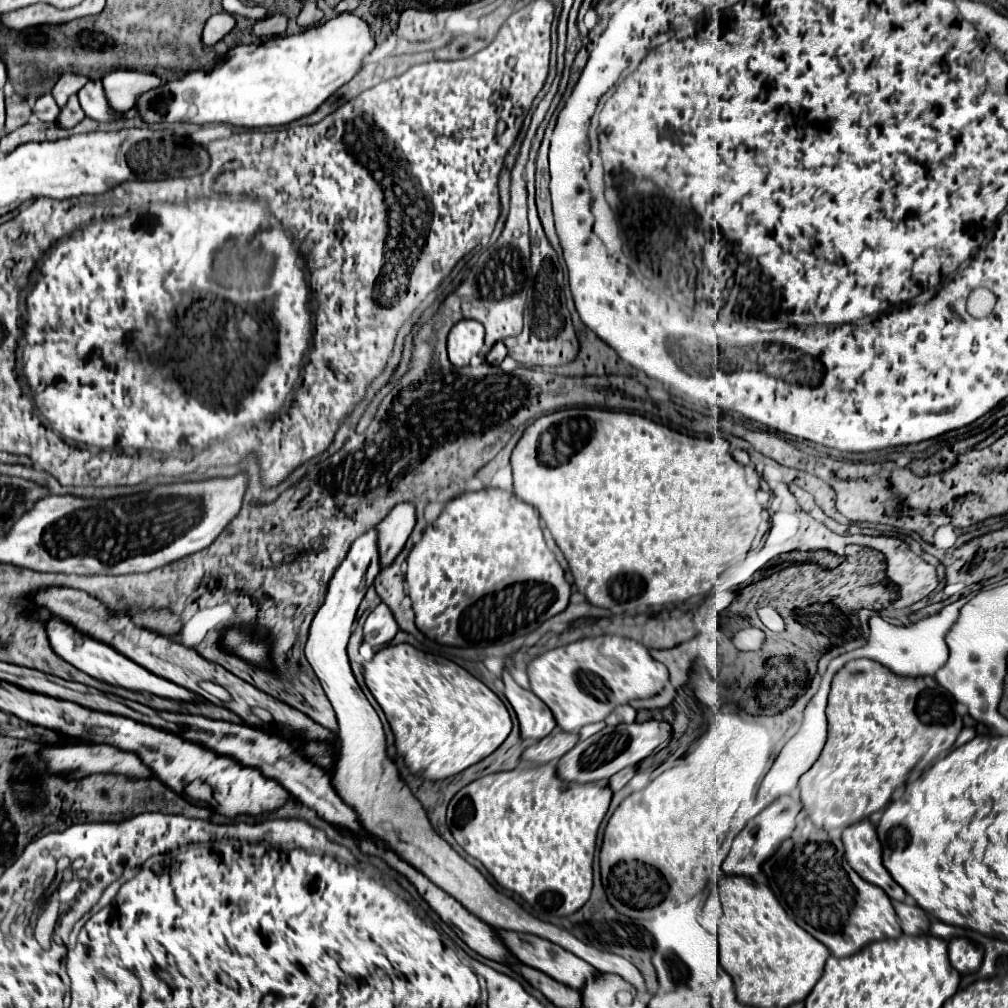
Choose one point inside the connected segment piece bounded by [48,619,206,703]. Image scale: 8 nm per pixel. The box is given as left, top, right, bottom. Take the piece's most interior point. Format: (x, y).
(99, 660)

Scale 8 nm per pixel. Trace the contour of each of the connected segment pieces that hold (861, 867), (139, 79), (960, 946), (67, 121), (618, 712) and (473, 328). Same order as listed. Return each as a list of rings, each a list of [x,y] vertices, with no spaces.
[[[868,819],[844,829],[842,841],[850,867],[864,881],[882,887],[890,899],[904,901],[904,889],[890,877],[890,873],[882,865],[882,847],[876,835],[876,827]]]
[[[112,71],[102,79],[102,87],[106,93],[106,99],[112,109],[116,111],[128,111],[134,107],[136,99],[150,89],[156,89],[164,85],[164,81],[150,73],[140,71]]]
[[[956,937],[956,939],[948,941],[948,955],[950,955],[952,967],[956,967],[956,971],[960,971],[960,975],[978,971],[978,967],[982,965],[982,957],[984,957],[982,951],[978,951],[964,937]]]
[[[70,95],[68,97],[68,103],[60,109],[60,115],[56,119],[56,125],[68,129],[68,127],[74,127],[76,123],[80,123],[82,119],[84,119],[84,111],[82,111],[82,107],[78,103],[78,97],[76,95]]]
[[[620,705],[620,707],[616,707],[616,709],[606,717],[606,725],[634,723],[634,717],[636,717],[636,709],[632,709],[630,705]]]
[[[458,321],[448,333],[448,357],[452,365],[468,365],[472,355],[478,355],[484,345],[484,327],[478,321]]]

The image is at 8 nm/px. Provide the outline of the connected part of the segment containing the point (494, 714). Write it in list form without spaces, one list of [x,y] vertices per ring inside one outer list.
[[[408,643],[390,645],[380,649],[370,663],[364,665],[364,679],[380,707],[384,709],[388,723],[396,737],[396,749],[404,757],[408,769],[424,779],[438,781],[458,775],[466,767],[482,761],[494,753],[510,735],[512,721],[506,705],[492,693],[480,679],[470,675],[460,665],[448,661],[448,667],[440,667],[434,655],[424,653]]]

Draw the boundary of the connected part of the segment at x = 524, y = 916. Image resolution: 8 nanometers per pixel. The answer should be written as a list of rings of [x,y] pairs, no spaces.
[[[376,529],[364,533],[356,539],[356,543],[350,547],[346,559],[336,569],[328,595],[320,611],[316,613],[310,629],[310,637],[306,643],[306,657],[310,665],[314,667],[340,725],[340,759],[336,761],[336,767],[332,769],[332,787],[356,811],[360,817],[360,827],[364,827],[364,833],[378,843],[384,843],[394,853],[400,853],[406,863],[416,867],[420,873],[424,873],[434,885],[444,889],[448,895],[452,895],[458,903],[462,903],[472,915],[488,923],[496,929],[512,929],[522,933],[532,933],[542,939],[548,939],[566,951],[572,951],[576,957],[584,959],[586,963],[592,963],[602,973],[616,973],[624,977],[628,983],[632,983],[638,991],[644,989],[644,979],[640,971],[624,957],[600,951],[596,947],[590,947],[576,939],[566,929],[560,929],[552,923],[540,921],[526,913],[514,899],[506,897],[504,893],[498,893],[486,877],[468,861],[464,861],[430,825],[426,811],[422,809],[420,801],[412,795],[408,785],[400,779],[396,765],[386,755],[386,737],[382,729],[382,721],[376,713],[376,709],[370,705],[366,695],[362,693],[348,655],[346,645],[352,635],[352,623],[356,619],[356,611],[360,601],[364,599],[364,589],[372,585],[376,575],[380,573],[378,563],[378,547],[376,547]]]

